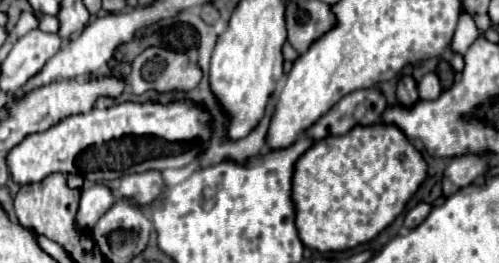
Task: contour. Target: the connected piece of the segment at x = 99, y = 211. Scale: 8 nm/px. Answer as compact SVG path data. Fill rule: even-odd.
M101 184L83 190L75 214L77 230L91 230L95 226L95 220L99 220L99 216L103 216L103 212L107 212L107 208L111 208L115 200L117 196L107 186Z

